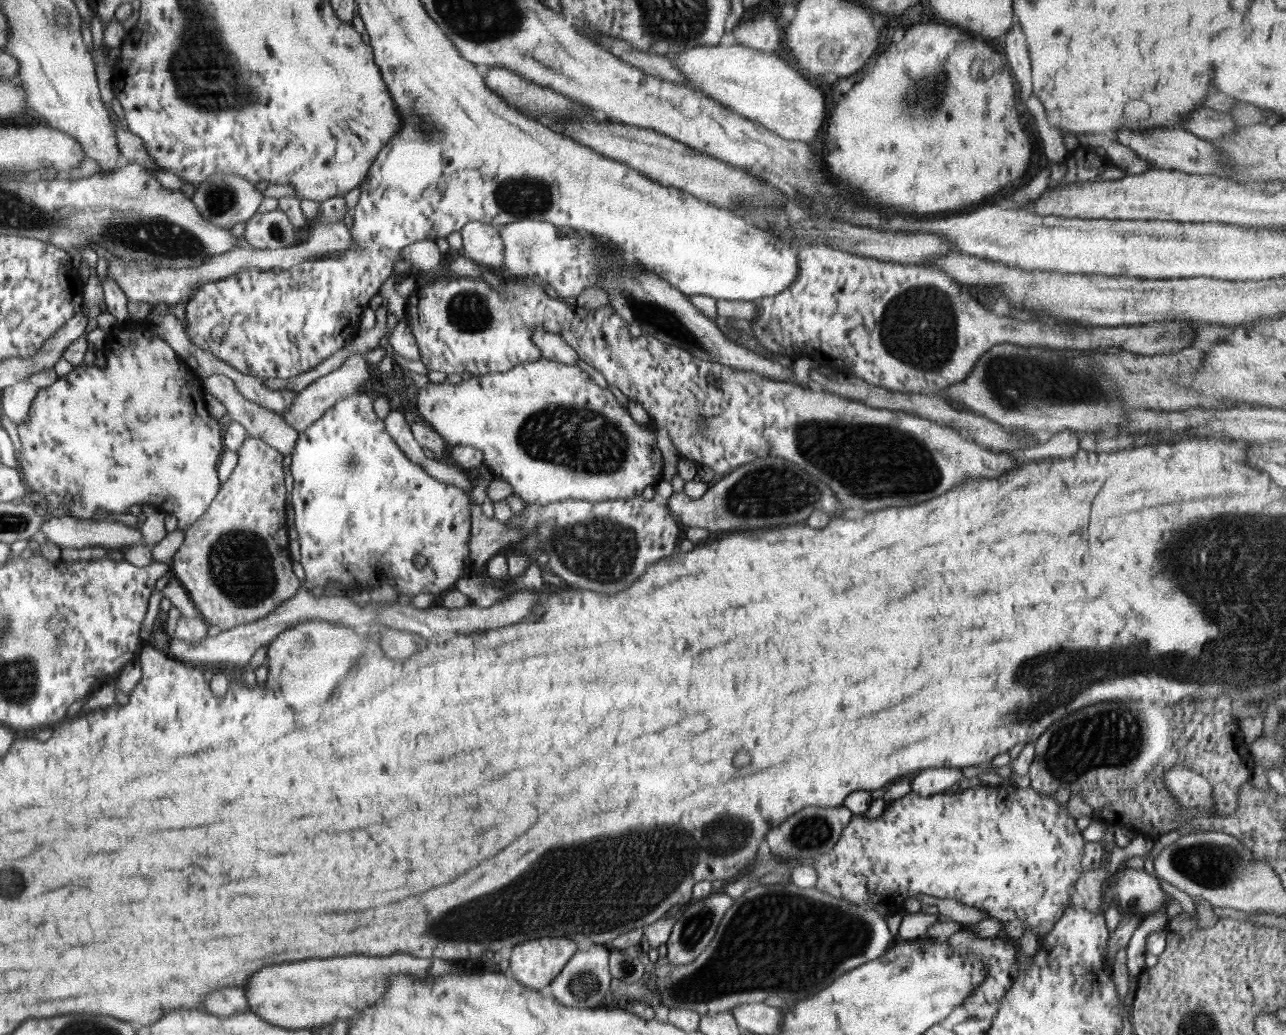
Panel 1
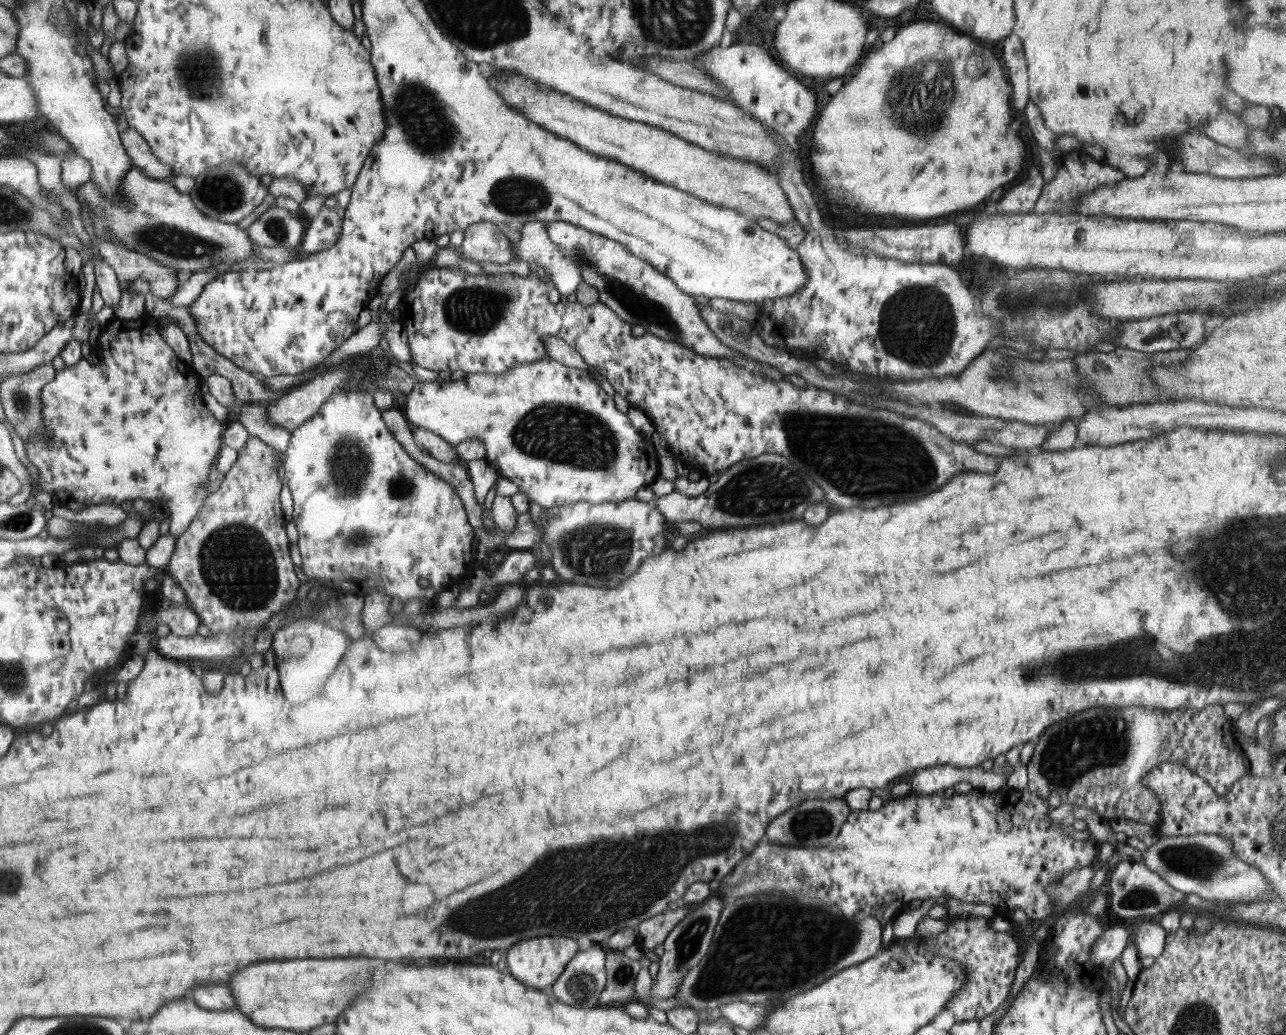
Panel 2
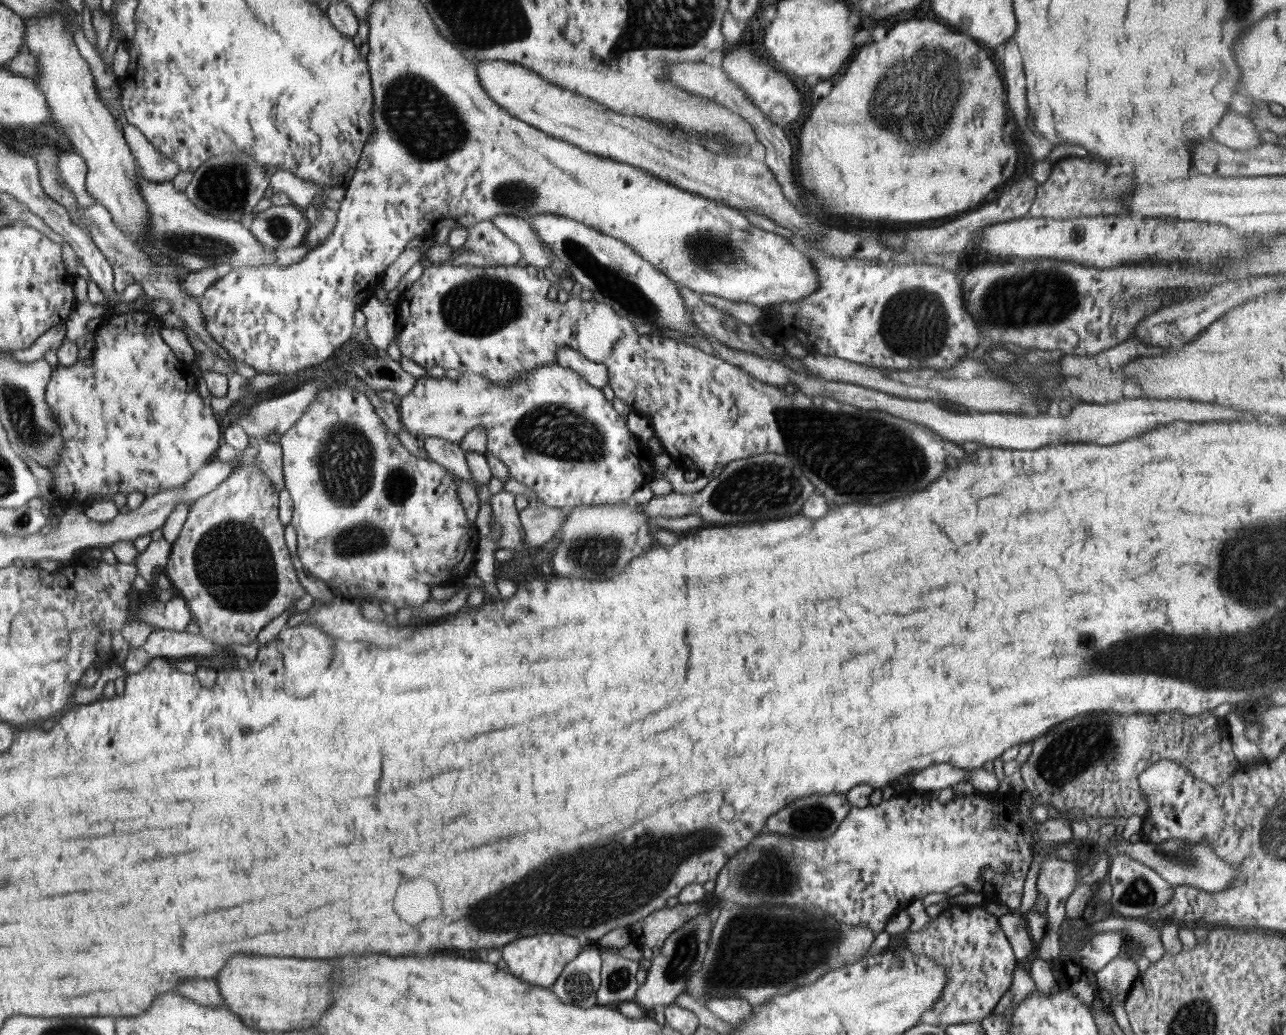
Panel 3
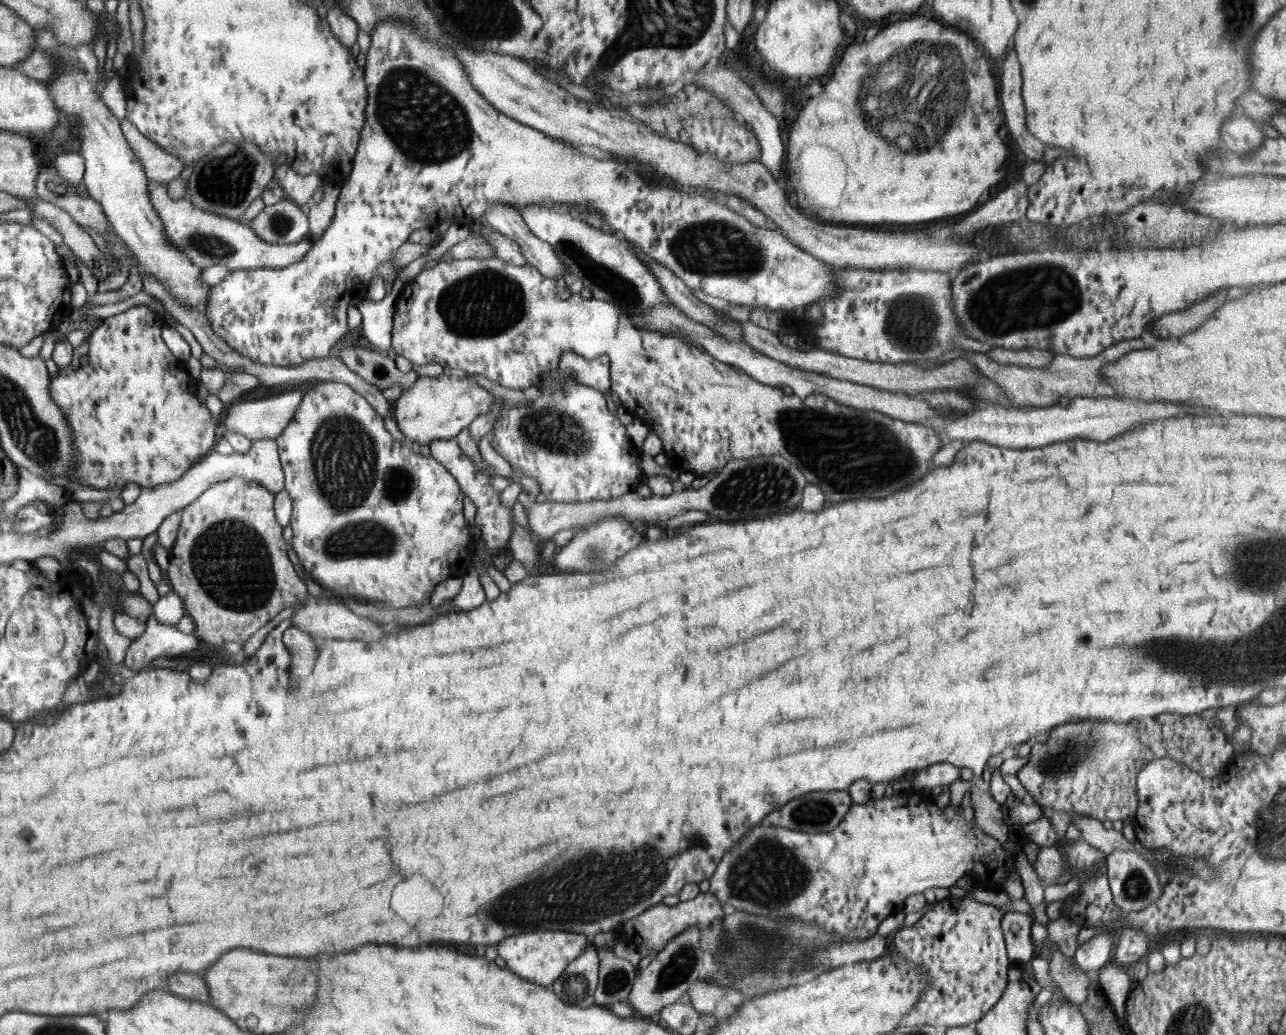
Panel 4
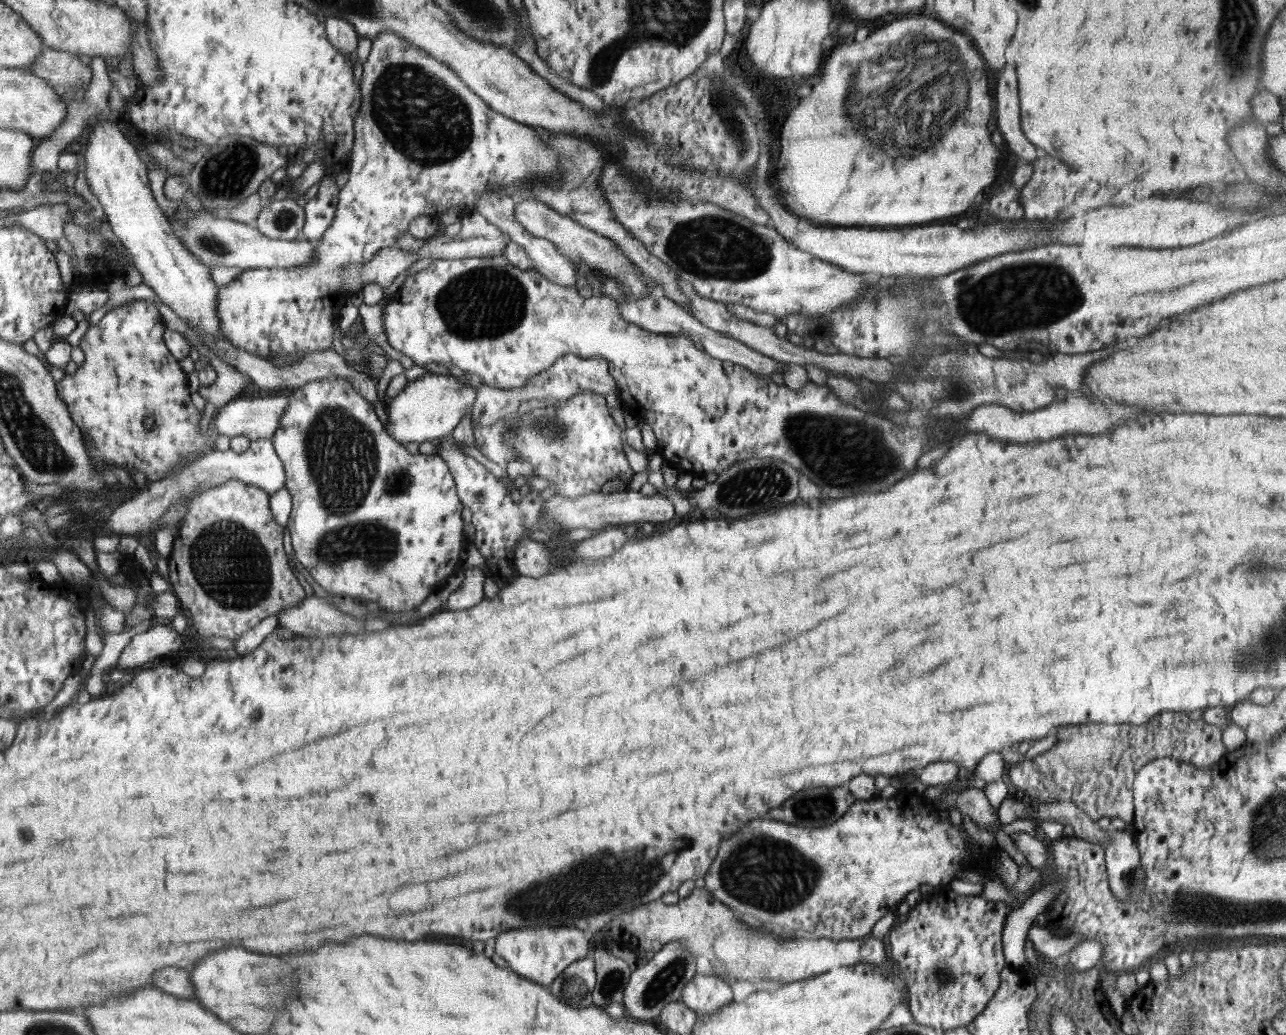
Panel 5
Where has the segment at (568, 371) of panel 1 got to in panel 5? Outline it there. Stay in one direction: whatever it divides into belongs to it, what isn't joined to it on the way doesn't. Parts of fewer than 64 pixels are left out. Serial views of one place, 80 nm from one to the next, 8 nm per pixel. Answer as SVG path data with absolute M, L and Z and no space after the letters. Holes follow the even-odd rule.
M422 375L418 380L409 381L400 394L386 399L388 432L398 441L426 442L452 434L460 421L472 413L477 400L477 390L470 385L460 383L451 375ZM584 391L559 406L534 411L521 409L505 421L503 440L522 463L532 466L533 474L550 480L560 497L580 497L592 493L619 493L629 488L634 471L626 458L624 431L616 425L604 395Z

